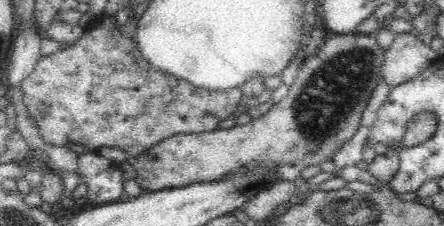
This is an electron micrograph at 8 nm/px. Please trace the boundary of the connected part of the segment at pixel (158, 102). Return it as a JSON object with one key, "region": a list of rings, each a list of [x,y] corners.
{"region":[[[114,16],[108,17],[100,27],[94,27],[90,29],[90,39],[84,41],[84,47],[82,47],[82,37],[75,41],[71,46],[68,45],[64,50],[58,50],[57,52],[41,56],[36,63],[35,68],[32,70],[31,75],[26,81],[21,83],[22,102],[27,108],[27,112],[31,119],[34,120],[35,125],[38,128],[42,140],[52,146],[62,146],[76,152],[78,155],[85,154],[86,152],[98,151],[102,147],[119,147],[122,151],[128,153],[129,158],[133,159],[136,155],[140,155],[158,143],[160,139],[166,139],[177,133],[202,133],[204,131],[212,131],[216,129],[216,124],[222,119],[227,119],[230,114],[236,111],[238,104],[243,98],[240,88],[234,88],[231,90],[212,91],[200,88],[191,87],[188,83],[177,81],[174,77],[165,75],[164,72],[158,72],[154,70],[142,56],[140,56],[140,50],[136,50],[136,42],[134,42],[134,36],[126,36],[126,33],[122,33],[114,26]]]}

